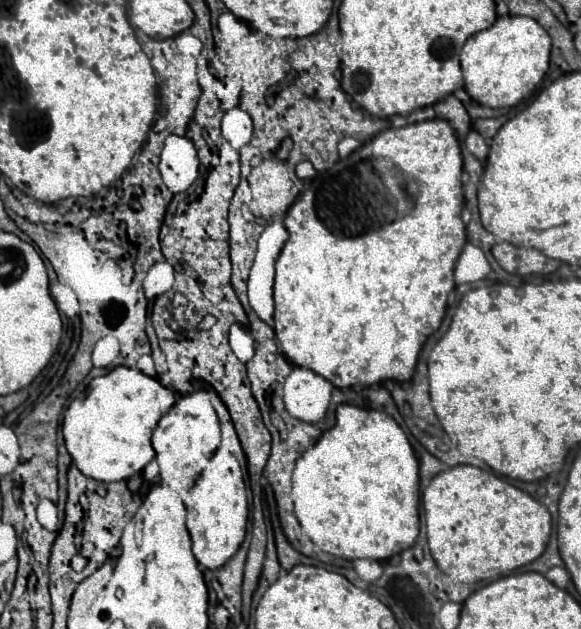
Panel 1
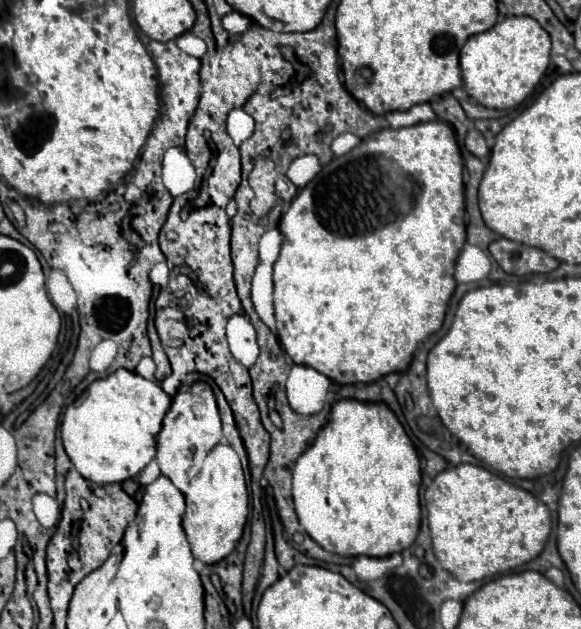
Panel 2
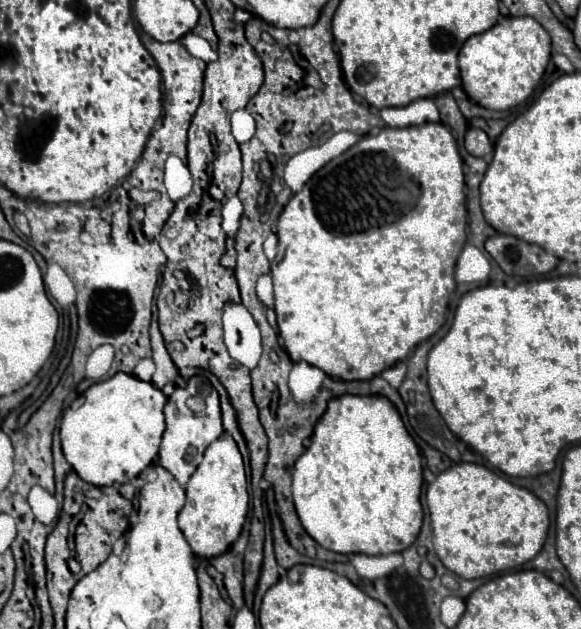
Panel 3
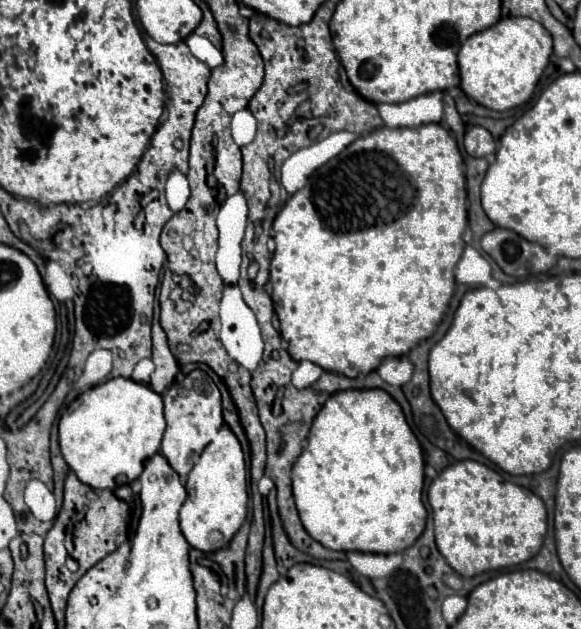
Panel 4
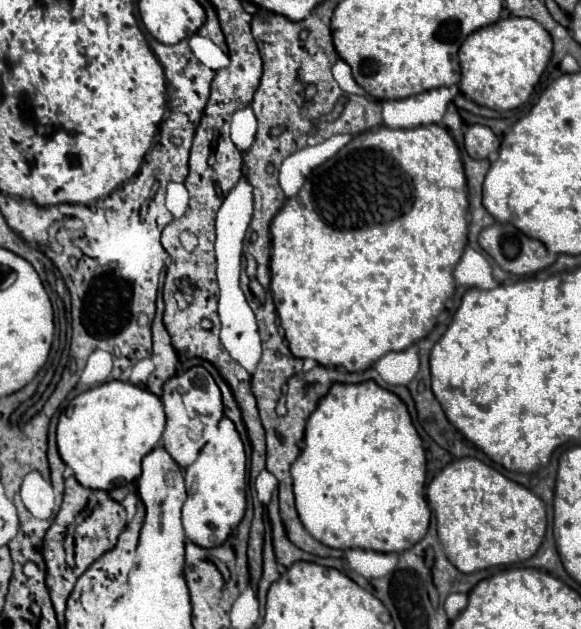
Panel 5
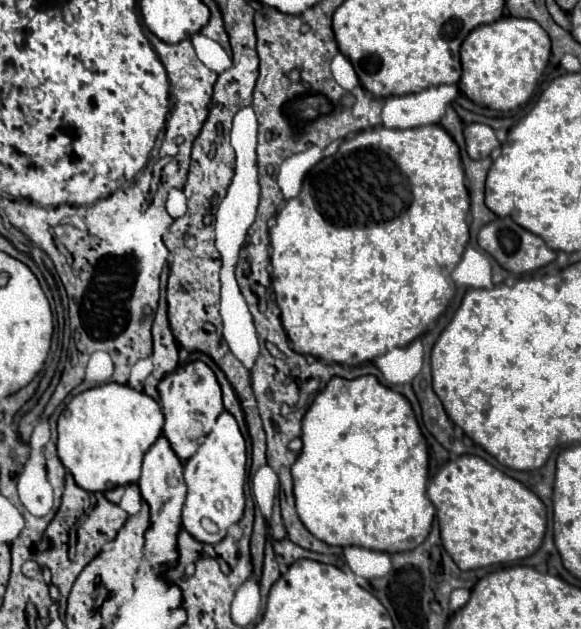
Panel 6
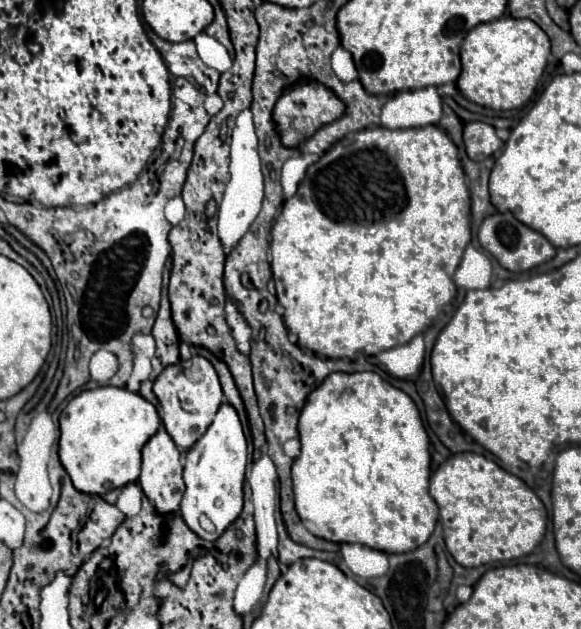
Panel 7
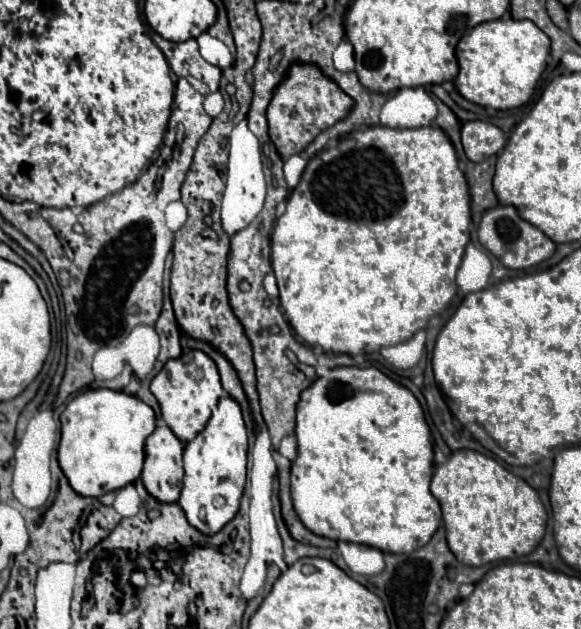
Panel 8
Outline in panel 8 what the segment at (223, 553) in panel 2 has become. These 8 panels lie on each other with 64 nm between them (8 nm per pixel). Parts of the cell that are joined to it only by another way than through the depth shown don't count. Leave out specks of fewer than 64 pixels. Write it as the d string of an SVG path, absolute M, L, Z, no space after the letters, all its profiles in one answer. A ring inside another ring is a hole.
M226 396L218 402L206 428L184 447L184 486L178 504L190 526L204 536L214 536L236 516L247 480L247 452L248 435L240 406ZM200 512L206 512L208 524L200 520Z

